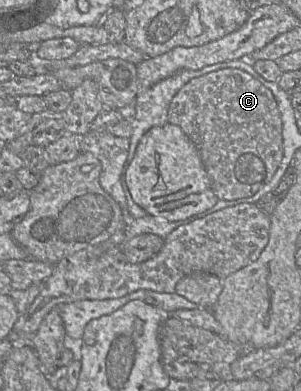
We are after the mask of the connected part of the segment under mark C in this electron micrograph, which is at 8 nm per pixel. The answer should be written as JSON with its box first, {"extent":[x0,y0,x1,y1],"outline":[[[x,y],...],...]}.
{"extent":[168,68,282,200],"outline":[[[224,68],[191,79],[171,100],[168,122],[179,126],[197,147],[219,200],[254,195],[272,179],[282,161],[282,119],[275,97],[260,81],[243,70]]]}

